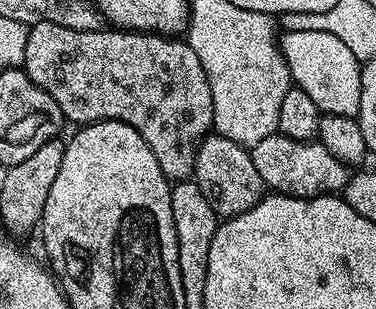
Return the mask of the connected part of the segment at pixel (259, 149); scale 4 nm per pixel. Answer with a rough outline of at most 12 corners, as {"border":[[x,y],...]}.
{"border":[[276,132],[250,149],[264,186],[338,194],[349,169],[318,141]]}

